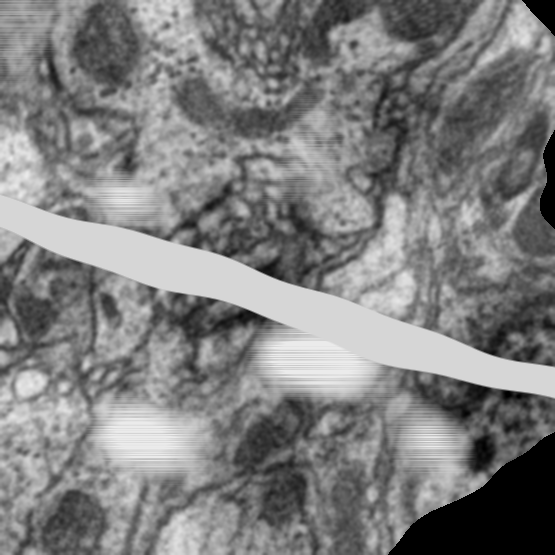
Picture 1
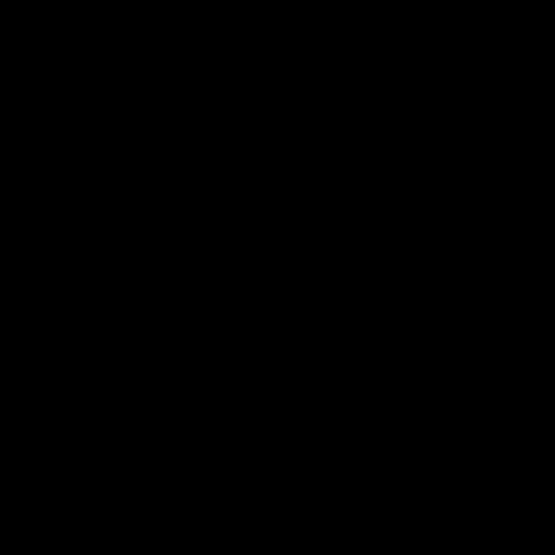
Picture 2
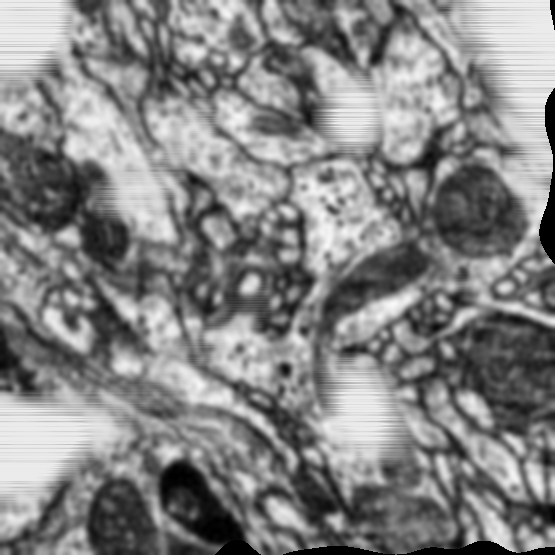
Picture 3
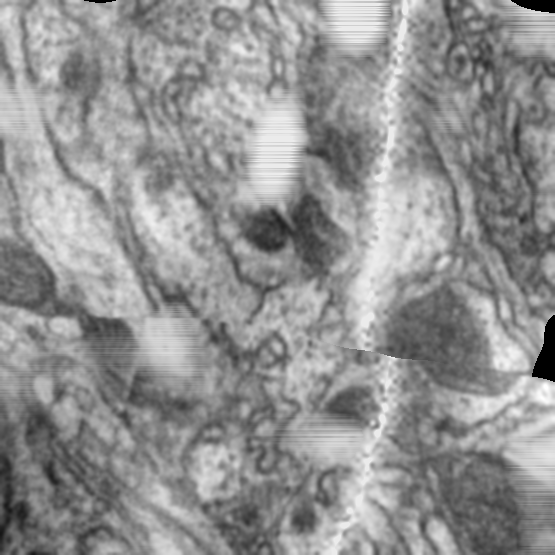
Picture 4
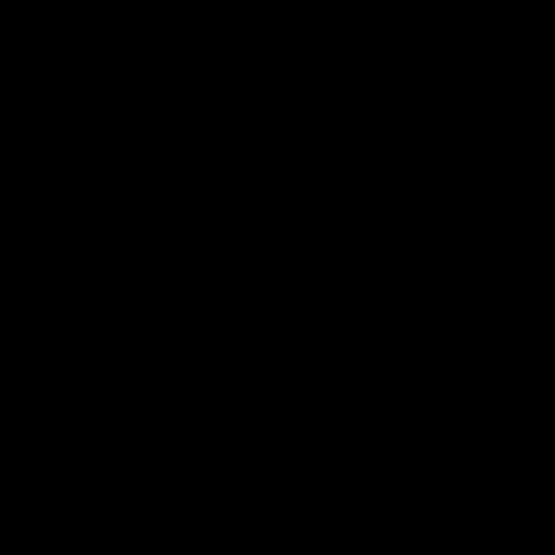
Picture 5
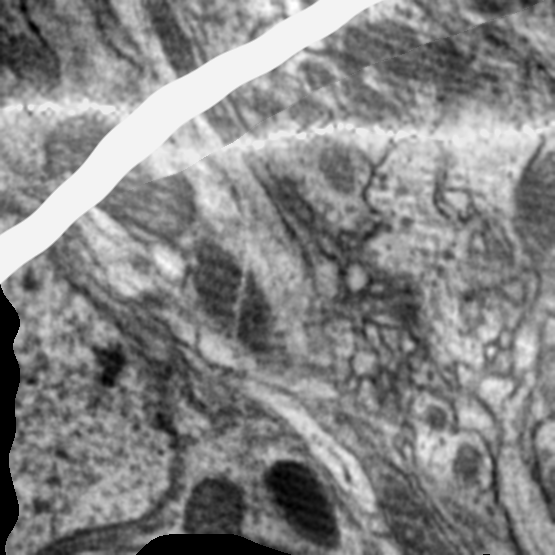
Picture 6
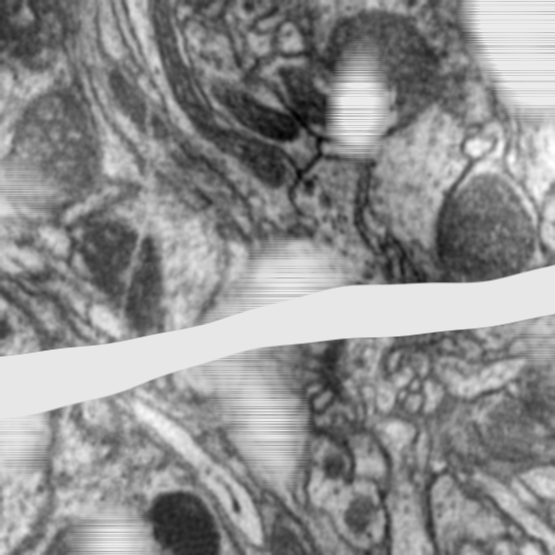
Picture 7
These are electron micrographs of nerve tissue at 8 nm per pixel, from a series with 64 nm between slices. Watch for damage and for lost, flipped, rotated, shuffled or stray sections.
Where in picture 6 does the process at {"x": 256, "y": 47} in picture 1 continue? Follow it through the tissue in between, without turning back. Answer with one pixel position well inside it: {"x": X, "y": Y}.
{"x": 503, "y": 363}

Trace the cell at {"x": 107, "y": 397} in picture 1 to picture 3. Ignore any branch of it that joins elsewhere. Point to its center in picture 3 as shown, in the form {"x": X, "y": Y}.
{"x": 164, "y": 35}

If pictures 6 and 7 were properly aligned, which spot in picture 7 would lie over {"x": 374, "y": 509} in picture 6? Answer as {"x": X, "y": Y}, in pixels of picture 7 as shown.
{"x": 260, "y": 543}

